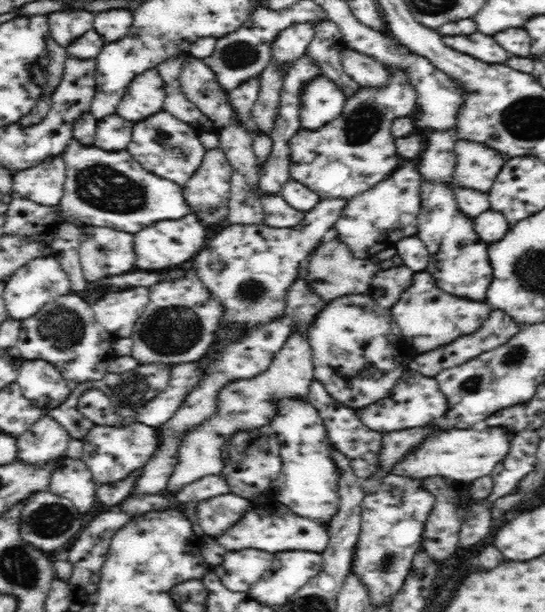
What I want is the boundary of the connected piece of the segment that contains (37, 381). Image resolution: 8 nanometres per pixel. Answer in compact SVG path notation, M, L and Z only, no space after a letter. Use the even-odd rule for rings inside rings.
M26 360L20 366L18 384L22 395L34 398L32 404L40 404L44 414L60 406L70 394L73 384L67 381L60 371L46 360ZM42 398L42 400L40 400Z

